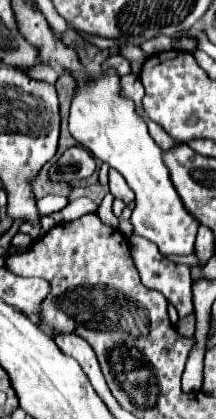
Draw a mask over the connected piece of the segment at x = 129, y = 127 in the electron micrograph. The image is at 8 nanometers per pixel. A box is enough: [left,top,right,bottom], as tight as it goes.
[70,69,198,255]

